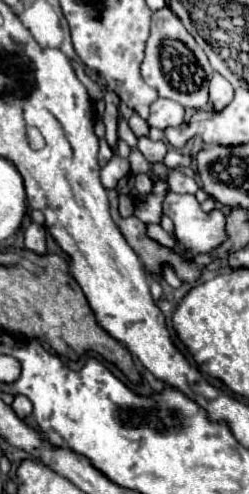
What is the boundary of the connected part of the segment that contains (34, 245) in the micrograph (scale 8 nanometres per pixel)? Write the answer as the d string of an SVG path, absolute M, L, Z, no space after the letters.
M31 224L25 230L25 248L33 250L35 254L45 254L47 252L47 242L45 242L45 228L41 224Z

